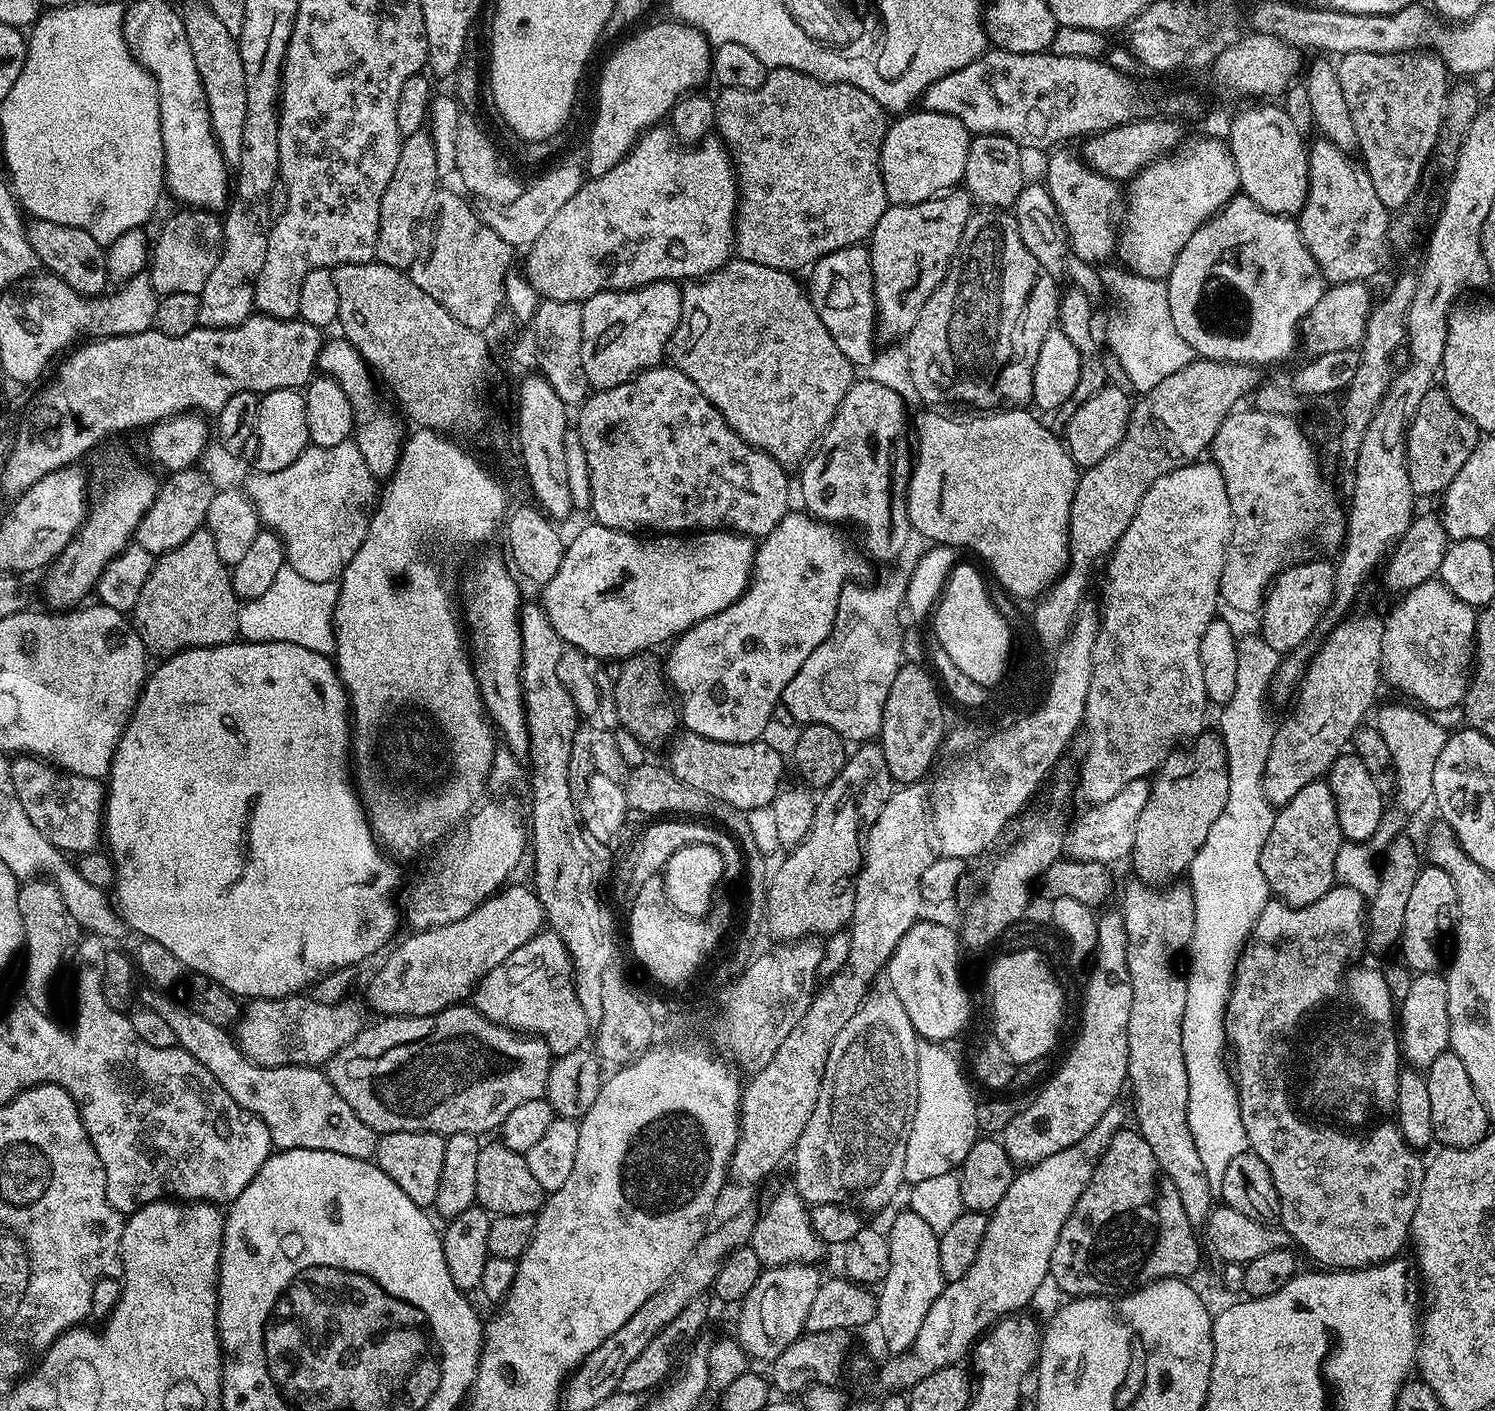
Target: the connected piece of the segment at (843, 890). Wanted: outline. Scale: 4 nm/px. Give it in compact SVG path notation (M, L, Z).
M864 742L855 753L849 755L842 774L834 778L828 787L819 793L815 801L813 825L809 832L791 849L792 852L780 865L776 872L771 873L766 884L766 932L773 936L776 942L791 942L803 940L809 934L831 934L843 929L851 921L854 910L854 894L856 893L856 877L864 864L864 838L870 826L878 818L882 806L894 791L894 781L890 774L890 766L886 766L886 754L879 743Z

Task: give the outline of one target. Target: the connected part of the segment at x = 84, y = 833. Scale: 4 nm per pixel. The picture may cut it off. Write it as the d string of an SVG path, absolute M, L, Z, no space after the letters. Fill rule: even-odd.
M20 754L11 761L15 793L26 815L46 839L65 854L97 851L104 830L106 788L100 780L65 772L31 754Z

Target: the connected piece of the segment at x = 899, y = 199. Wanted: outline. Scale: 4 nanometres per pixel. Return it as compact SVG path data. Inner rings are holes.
M912 110L893 119L889 123L888 132L884 135L880 151L882 182L886 186L889 205L917 204L935 200L937 196L955 189L964 178L969 139L968 128L962 126L962 122L958 122L958 118L954 118L950 114Z

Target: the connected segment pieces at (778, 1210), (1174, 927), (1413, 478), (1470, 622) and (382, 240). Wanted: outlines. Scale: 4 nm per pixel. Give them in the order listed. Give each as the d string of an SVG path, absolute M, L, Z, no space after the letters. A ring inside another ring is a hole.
M795 1187L784 1188L757 1215L750 1247L758 1254L764 1268L778 1268L781 1264L819 1265L826 1246L814 1234L808 1217L809 1205L796 1193Z
M1133 882L1124 888L1122 905L1126 922L1126 970L1130 970L1130 986L1134 990L1134 1003L1130 1005L1130 1026L1128 1027L1128 1079L1136 1098L1136 1124L1140 1136L1146 1138L1158 1166L1174 1182L1178 1198L1186 1209L1186 1218L1194 1226L1208 1223L1208 1215L1214 1207L1210 1194L1210 1182L1198 1155L1198 1146L1190 1134L1188 1122L1188 1098L1190 1088L1186 1078L1186 1058L1182 1054L1182 1014L1186 1010L1187 979L1176 973L1176 955L1183 953L1194 934L1194 898L1187 883L1176 882L1159 890L1146 884Z
M1443 387L1429 388L1428 393L1417 406L1414 418L1408 424L1408 437L1404 439L1404 459L1408 464L1408 477L1413 493L1417 497L1432 496L1435 492L1436 495L1443 493L1444 489L1450 486L1454 474L1458 474L1458 470L1462 470L1463 463L1466 462L1466 458L1470 458L1477 443L1478 429L1453 406Z
M1436 578L1422 582L1420 586L1414 586L1397 600L1400 601L1393 606L1392 613L1384 620L1380 655L1383 679L1387 683L1389 680L1398 691L1413 696L1417 700L1413 701L1421 709L1436 713L1444 712L1455 704L1457 707L1468 693L1470 669L1474 664L1477 609L1454 598L1454 594L1450 594L1448 587Z
M421 130L403 137L398 154L398 166L394 166L394 174L390 174L390 184L386 186L380 203L378 214L380 225L376 243L376 260L379 263L401 270L411 269L417 263L416 228L412 224L418 223L423 218L427 208L429 211L438 191L436 180L438 181L439 176L431 135Z

